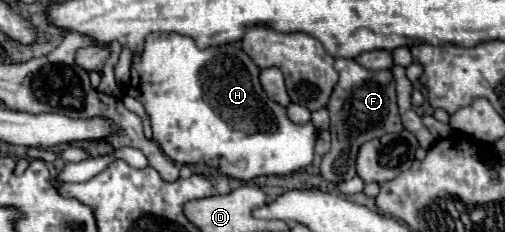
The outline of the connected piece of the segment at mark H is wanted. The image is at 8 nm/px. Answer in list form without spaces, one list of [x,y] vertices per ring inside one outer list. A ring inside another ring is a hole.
[[[150,33],[146,37],[146,43],[144,43],[144,49],[140,53],[136,53],[134,61],[132,61],[132,67],[130,67],[130,73],[138,77],[138,95],[136,99],[144,105],[148,117],[150,117],[150,125],[152,125],[152,133],[154,133],[154,141],[162,147],[162,151],[172,159],[176,161],[178,165],[196,165],[196,163],[206,163],[210,167],[216,167],[220,173],[228,175],[228,177],[234,177],[234,179],[240,179],[240,181],[252,181],[256,177],[262,177],[262,175],[290,175],[290,173],[296,173],[304,167],[308,167],[314,159],[314,145],[316,145],[316,127],[314,123],[306,123],[306,125],[298,125],[294,121],[290,121],[286,117],[286,107],[282,105],[276,105],[276,101],[272,101],[262,85],[260,85],[260,67],[240,49],[238,43],[228,43],[228,45],[218,45],[218,47],[206,47],[206,49],[200,49],[190,37],[186,35],[178,35],[178,33]],[[244,129],[256,129],[258,135],[252,135],[252,137],[234,137],[234,135],[240,135],[236,131],[244,131]],[[264,129],[274,129],[274,135],[268,135],[268,133],[262,133]],[[238,159],[244,159],[240,165],[236,165]]]

